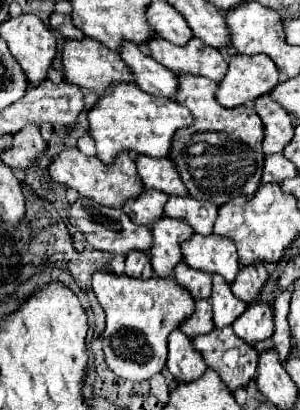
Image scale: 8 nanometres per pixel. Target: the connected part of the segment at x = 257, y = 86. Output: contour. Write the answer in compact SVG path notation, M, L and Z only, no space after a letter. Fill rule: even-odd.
M235 55L229 59L225 81L217 89L217 101L227 107L249 107L257 97L271 93L279 83L277 65L265 55Z

